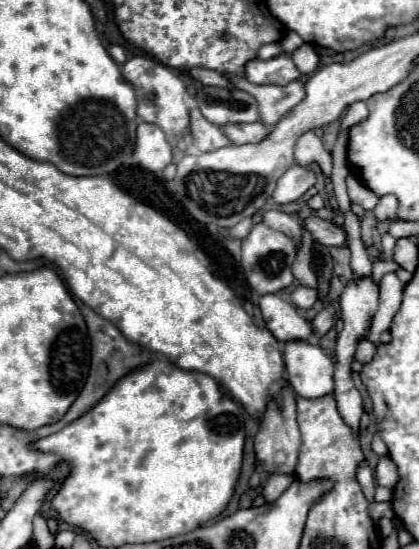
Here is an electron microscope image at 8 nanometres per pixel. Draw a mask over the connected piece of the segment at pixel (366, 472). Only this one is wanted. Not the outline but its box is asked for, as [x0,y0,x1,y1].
[357,462,375,506]

